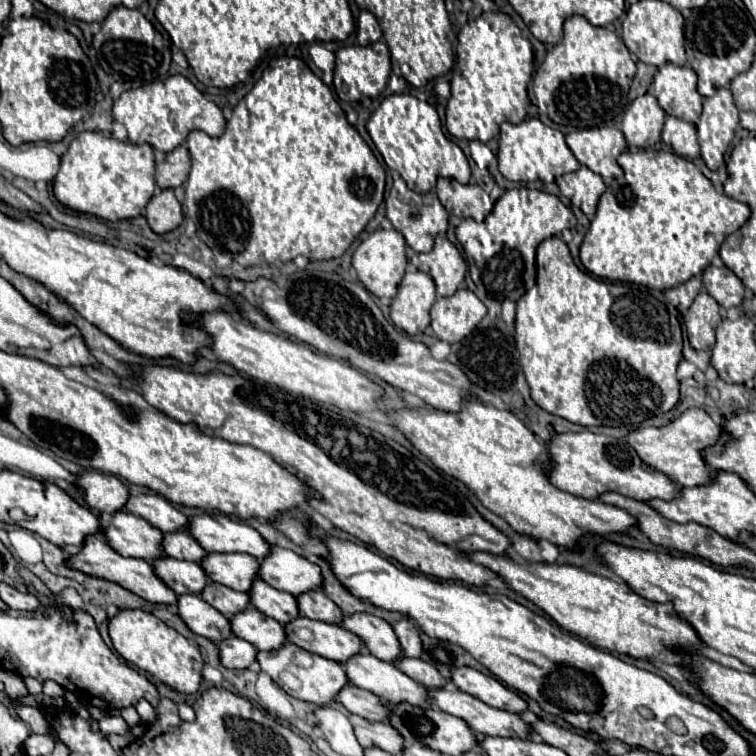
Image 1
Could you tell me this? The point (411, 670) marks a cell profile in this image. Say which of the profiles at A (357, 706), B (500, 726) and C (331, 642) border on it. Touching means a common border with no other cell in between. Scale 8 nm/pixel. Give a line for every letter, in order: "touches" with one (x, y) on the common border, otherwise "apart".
A: apart
B: touches (437, 688)
C: apart

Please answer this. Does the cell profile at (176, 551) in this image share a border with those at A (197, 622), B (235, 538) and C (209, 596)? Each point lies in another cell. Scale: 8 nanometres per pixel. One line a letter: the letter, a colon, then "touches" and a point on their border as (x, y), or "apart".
A: apart
B: touches (196, 541)
C: apart

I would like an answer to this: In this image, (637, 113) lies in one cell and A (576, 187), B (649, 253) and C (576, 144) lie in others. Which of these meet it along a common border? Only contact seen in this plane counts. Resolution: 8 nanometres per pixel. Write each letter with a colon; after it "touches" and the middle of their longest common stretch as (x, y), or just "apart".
A: apart
B: touches (642, 148)
C: touches (624, 136)

